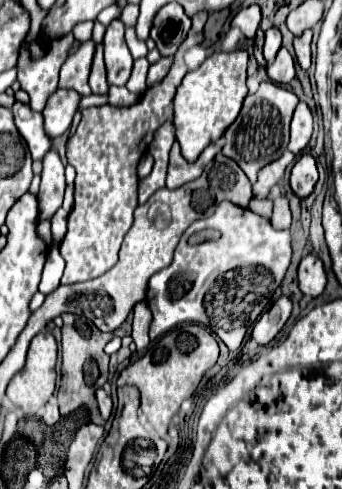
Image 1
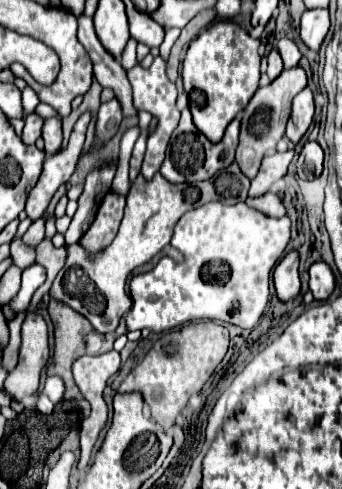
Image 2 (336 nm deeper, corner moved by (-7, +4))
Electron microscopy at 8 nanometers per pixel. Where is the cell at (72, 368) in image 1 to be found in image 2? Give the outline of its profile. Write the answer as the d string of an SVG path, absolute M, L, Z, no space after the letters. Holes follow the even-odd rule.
M50 300L50 306L47 307L48 314L52 318L52 324L54 324L54 356L52 356L52 374L60 376L64 380L64 386L66 386L66 392L64 392L64 400L76 400L82 408L82 414L88 416L90 412L90 404L86 402L86 398L82 396L82 392L76 388L74 384L74 378L72 378L72 362L82 356L82 354L104 354L108 350L112 350L112 344L114 340L120 336L120 334L126 334L126 324L122 322L120 328L112 334L98 334L90 324L88 320L84 320L82 314L78 314L76 310L72 310L70 306L62 304L62 302L56 302L56 300Z

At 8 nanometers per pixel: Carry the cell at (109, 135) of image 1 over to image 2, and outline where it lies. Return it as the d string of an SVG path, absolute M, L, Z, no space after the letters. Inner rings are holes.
M108 192L96 212L94 222L90 224L90 228L84 232L84 236L78 240L78 244L88 252L88 254L98 254L102 252L116 236L120 220L122 220L122 212L126 206L126 198L116 194L116 192Z

